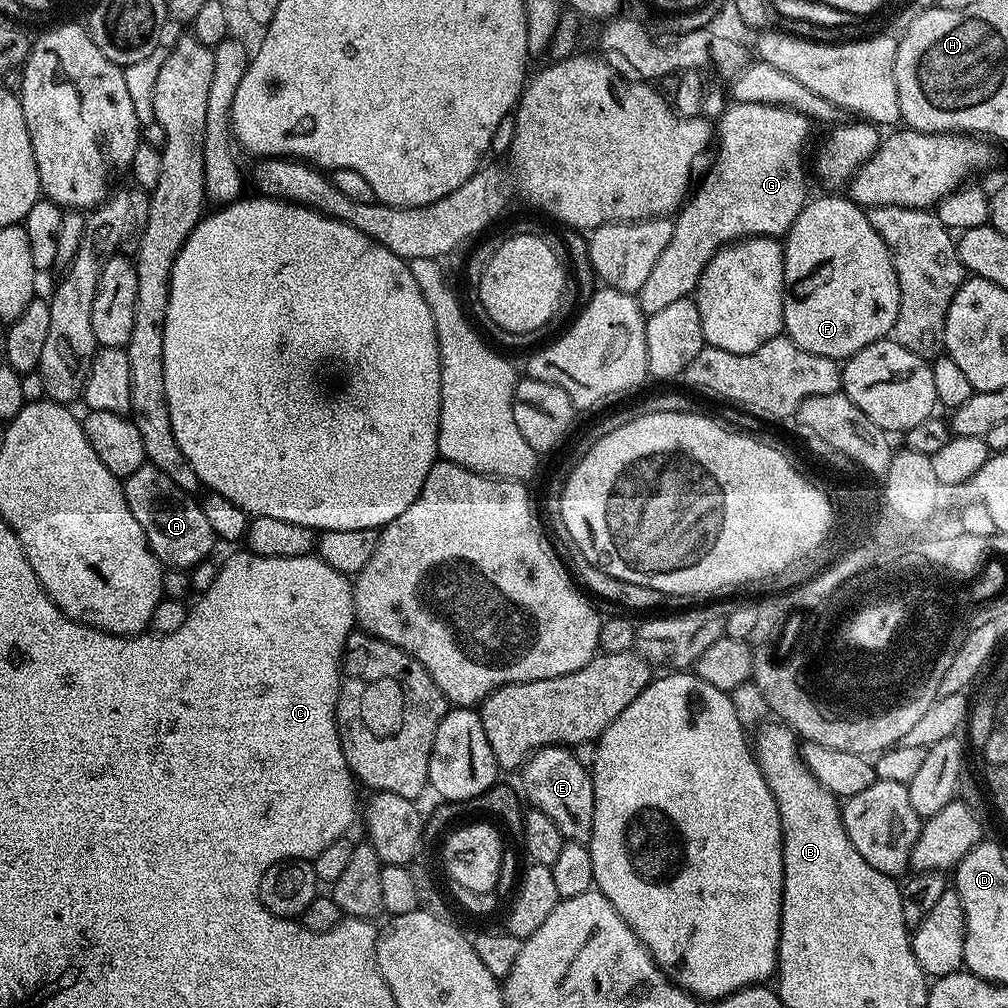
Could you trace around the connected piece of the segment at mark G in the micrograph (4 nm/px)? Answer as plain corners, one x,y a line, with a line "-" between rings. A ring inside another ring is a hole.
732,102
729,105
720,116
720,125
717,123
714,128
716,157
704,181
695,185
680,211
675,213
670,246
662,250
654,270
650,270
638,294
645,317
658,314
658,310
670,306
670,302
689,299
696,291
702,270
706,270
710,258
714,258
716,251
724,245
733,244
736,240
747,240
750,236
787,237
790,226
794,226
794,218
798,218
810,199
808,180
804,177
804,147
814,127
813,121
794,110
783,108
781,104

